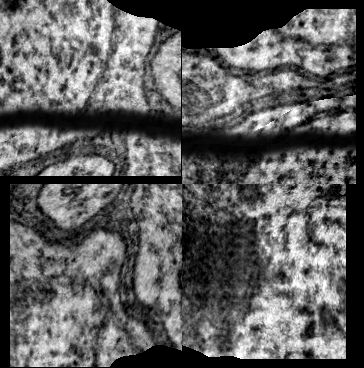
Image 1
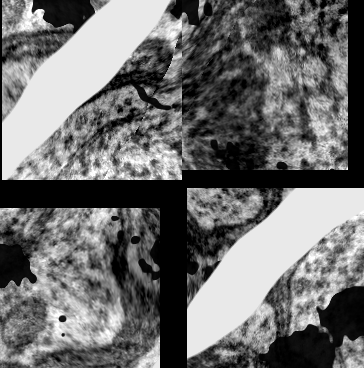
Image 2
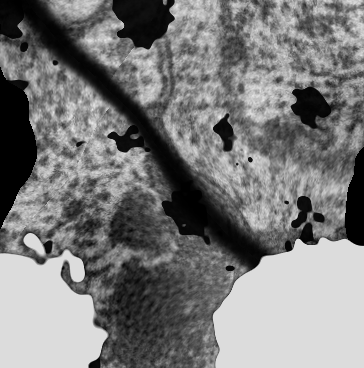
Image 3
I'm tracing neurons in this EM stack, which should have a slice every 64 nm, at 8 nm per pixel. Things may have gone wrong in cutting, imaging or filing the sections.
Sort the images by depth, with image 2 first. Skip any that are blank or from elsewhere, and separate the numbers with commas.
2, 3, 1

